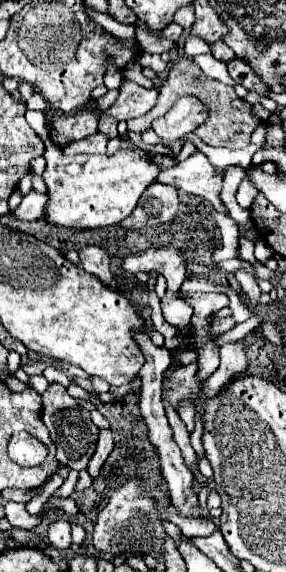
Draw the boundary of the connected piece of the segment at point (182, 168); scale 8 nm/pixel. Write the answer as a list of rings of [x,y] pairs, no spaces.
[[[200,151],[190,155],[186,161],[176,163],[176,167],[172,167],[172,169],[164,169],[158,175],[160,183],[174,185],[176,189],[182,189],[186,193],[204,197],[218,212],[229,215],[225,206],[219,201],[222,179],[224,179],[224,171],[214,169],[210,165],[208,157]]]

